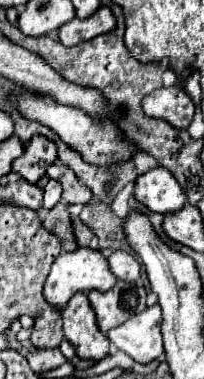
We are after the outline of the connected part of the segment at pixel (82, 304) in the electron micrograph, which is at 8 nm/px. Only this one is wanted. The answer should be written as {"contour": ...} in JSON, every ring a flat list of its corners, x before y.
{"contour":[[77,292,61,312,63,334,75,346,77,356,101,360,109,354,109,338,99,330,93,306,85,292]]}

